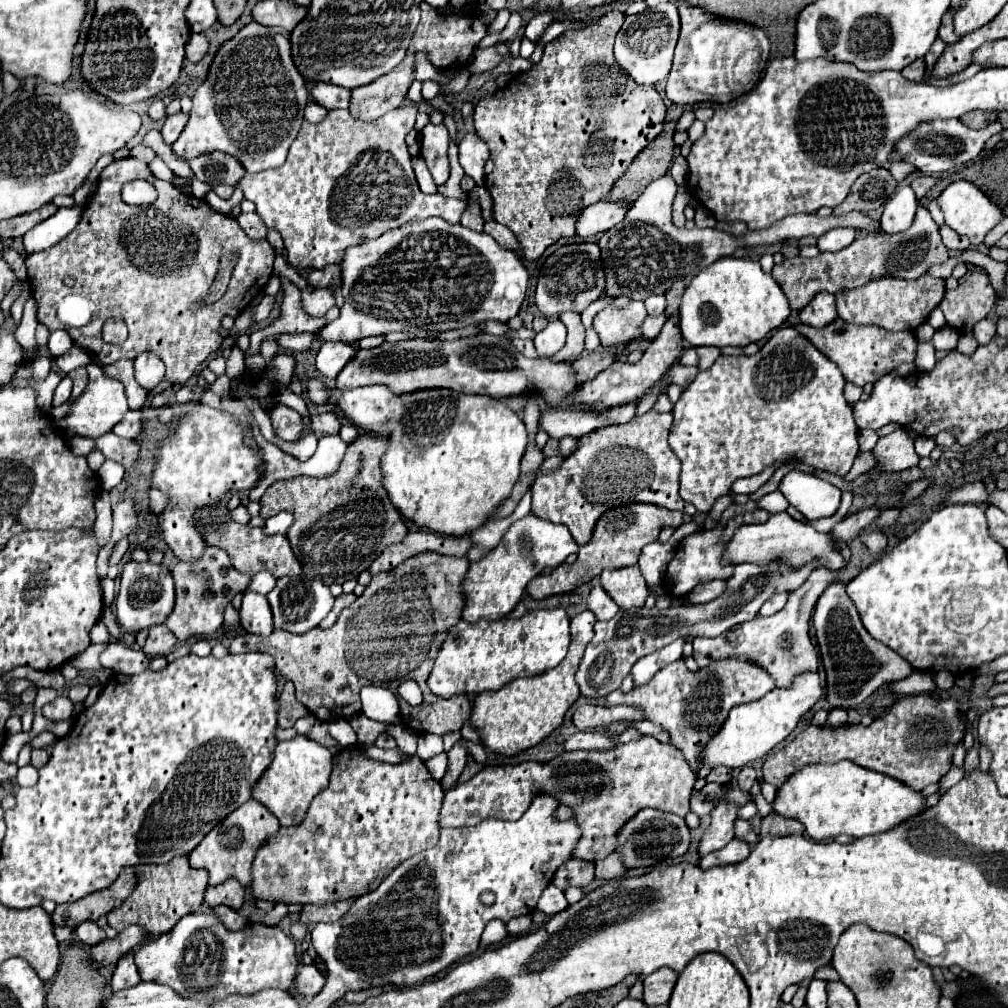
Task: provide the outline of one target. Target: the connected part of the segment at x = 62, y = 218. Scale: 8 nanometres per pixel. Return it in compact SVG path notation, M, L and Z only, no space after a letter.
M77 205L73 209L59 209L53 217L41 221L37 227L33 227L25 237L25 251L35 253L35 251L45 251L65 239L79 223L83 213L83 207Z

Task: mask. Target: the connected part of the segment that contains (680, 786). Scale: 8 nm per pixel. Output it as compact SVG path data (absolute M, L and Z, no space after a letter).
M641 737L639 741L619 745L607 753L563 753L545 765L537 761L525 761L515 767L487 765L473 779L445 793L439 825L469 827L489 817L515 821L529 807L537 789L545 789L549 795L573 809L573 818L583 829L583 837L574 850L573 858L596 862L615 850L617 833L641 809L651 807L685 817L689 813L689 795L695 779L697 777L677 747L663 745L653 737Z

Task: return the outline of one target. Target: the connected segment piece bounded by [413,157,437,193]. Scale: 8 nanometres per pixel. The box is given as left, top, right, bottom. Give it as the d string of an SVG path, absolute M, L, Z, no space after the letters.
M421 157L413 159L413 171L415 171L417 183L419 183L423 193L435 193L437 191L437 185L433 183L433 177L431 177L431 173L429 173L429 169Z

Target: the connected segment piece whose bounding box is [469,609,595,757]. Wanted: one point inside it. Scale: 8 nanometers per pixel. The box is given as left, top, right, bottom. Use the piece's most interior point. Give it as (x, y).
(524, 712)

